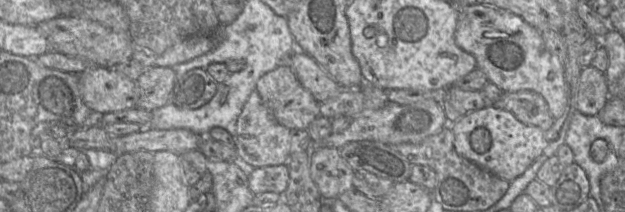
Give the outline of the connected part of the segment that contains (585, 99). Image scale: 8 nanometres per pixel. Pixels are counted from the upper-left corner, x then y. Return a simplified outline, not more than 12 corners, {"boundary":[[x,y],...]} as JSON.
{"boundary":[[582,68],[577,110],[598,116],[609,99],[605,73]]}

